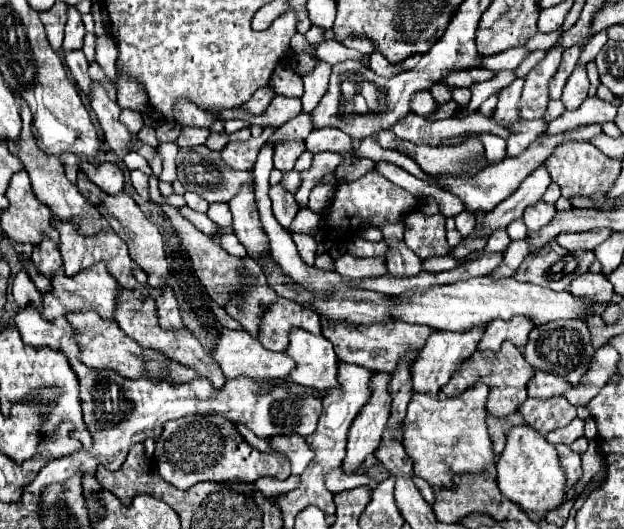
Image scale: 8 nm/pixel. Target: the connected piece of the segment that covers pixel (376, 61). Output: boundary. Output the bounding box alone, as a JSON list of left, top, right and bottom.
[370,52,406,78]

